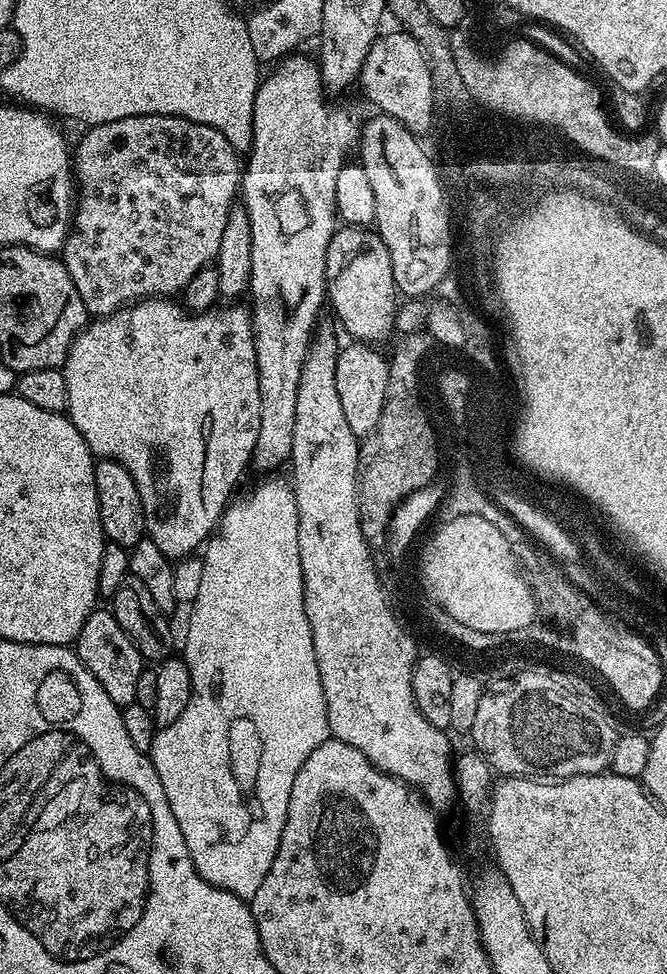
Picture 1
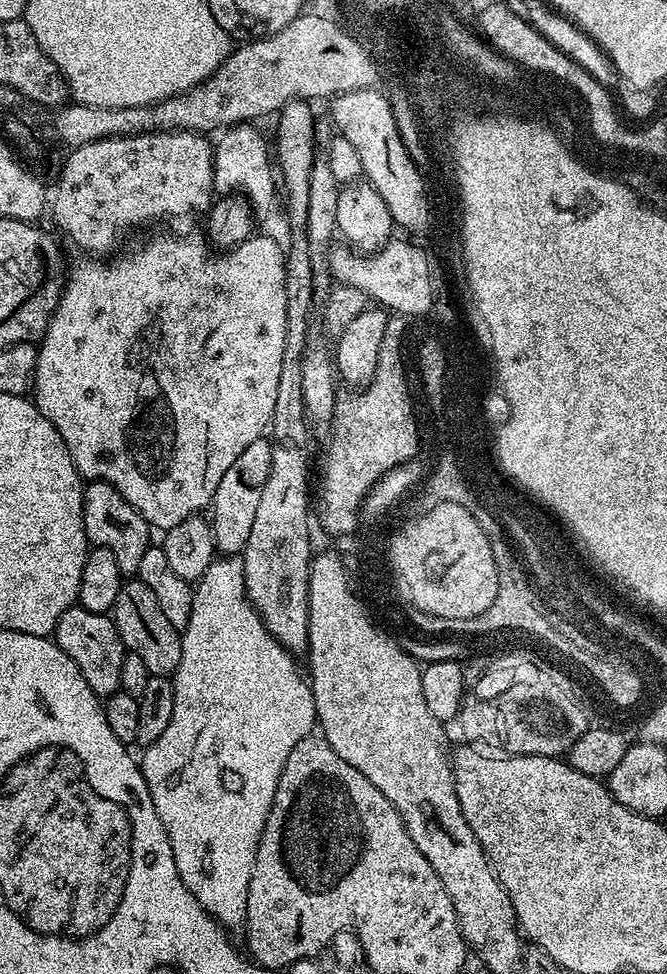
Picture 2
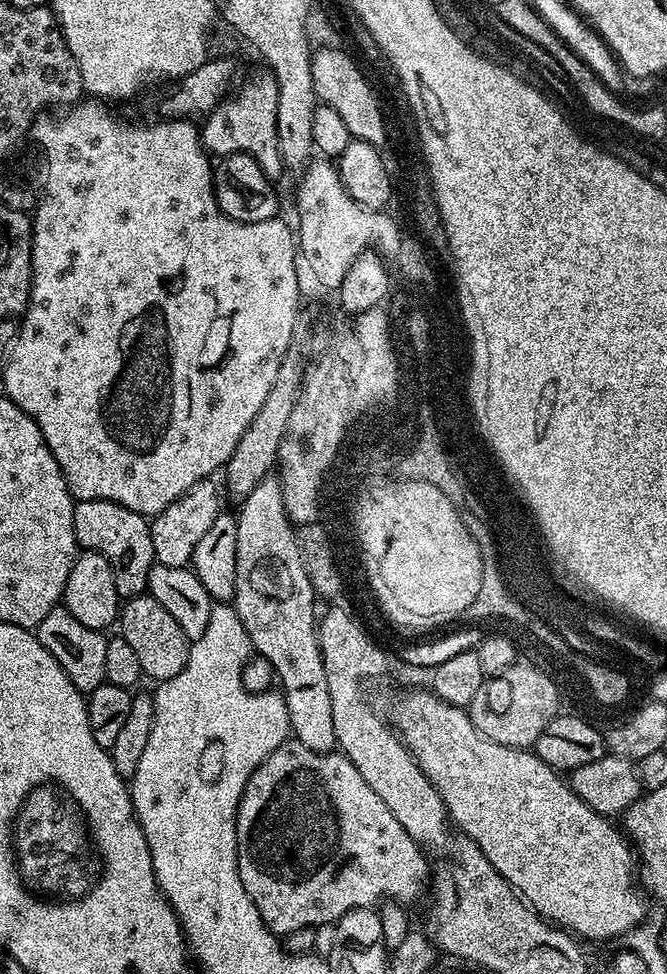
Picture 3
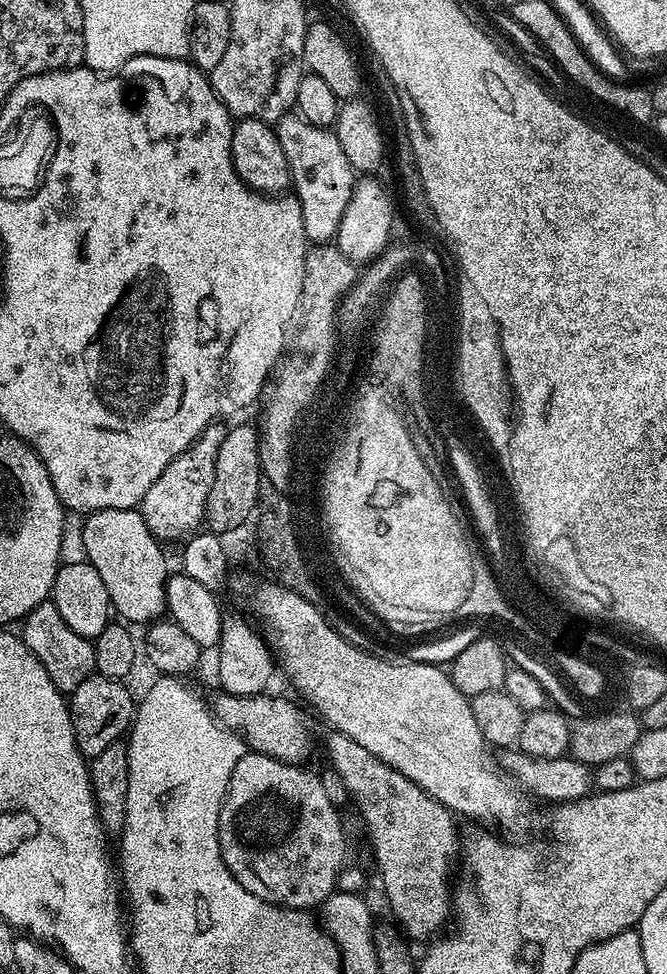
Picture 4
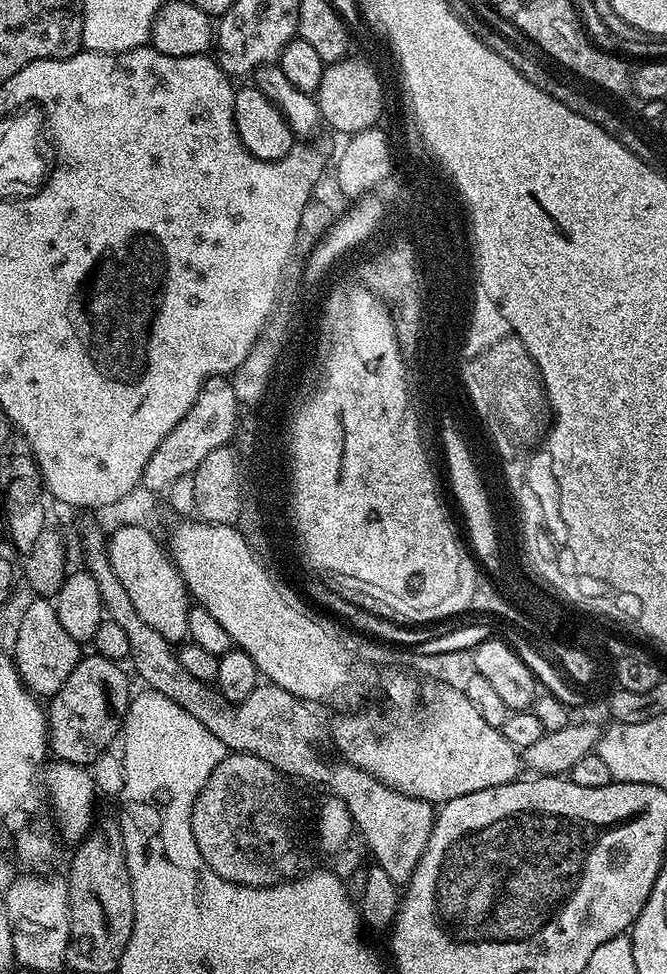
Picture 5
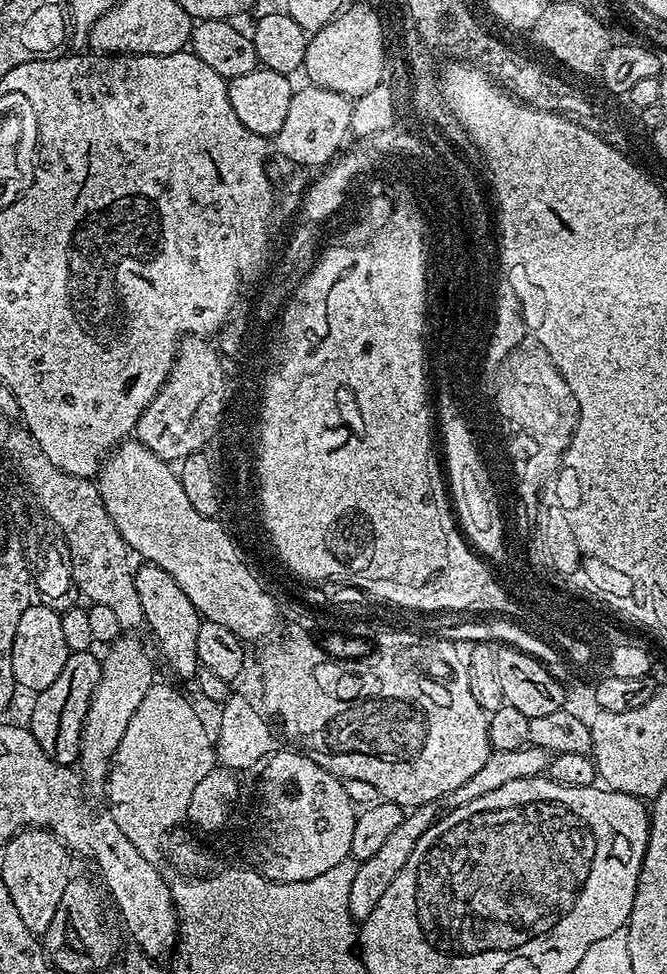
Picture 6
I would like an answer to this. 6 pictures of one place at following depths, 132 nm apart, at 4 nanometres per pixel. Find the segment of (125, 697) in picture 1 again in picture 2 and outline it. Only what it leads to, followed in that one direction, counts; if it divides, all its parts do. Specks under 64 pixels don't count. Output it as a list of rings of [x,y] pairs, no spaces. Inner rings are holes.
[[[79,606],[67,608],[62,618],[58,618],[54,639],[58,647],[68,655],[70,662],[82,670],[82,678],[86,678],[90,690],[94,690],[96,696],[107,698],[120,691],[126,649],[111,615],[94,614]]]

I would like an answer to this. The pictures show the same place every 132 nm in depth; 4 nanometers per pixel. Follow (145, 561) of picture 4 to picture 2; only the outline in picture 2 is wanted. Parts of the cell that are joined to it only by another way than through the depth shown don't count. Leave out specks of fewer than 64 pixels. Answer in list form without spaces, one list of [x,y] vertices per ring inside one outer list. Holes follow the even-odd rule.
[[[101,480],[91,481],[84,489],[84,509],[82,510],[84,529],[89,545],[97,548],[109,548],[118,561],[118,570],[121,577],[132,578],[136,576],[138,562],[142,562],[142,554],[150,547],[148,532],[150,525],[114,486]]]

